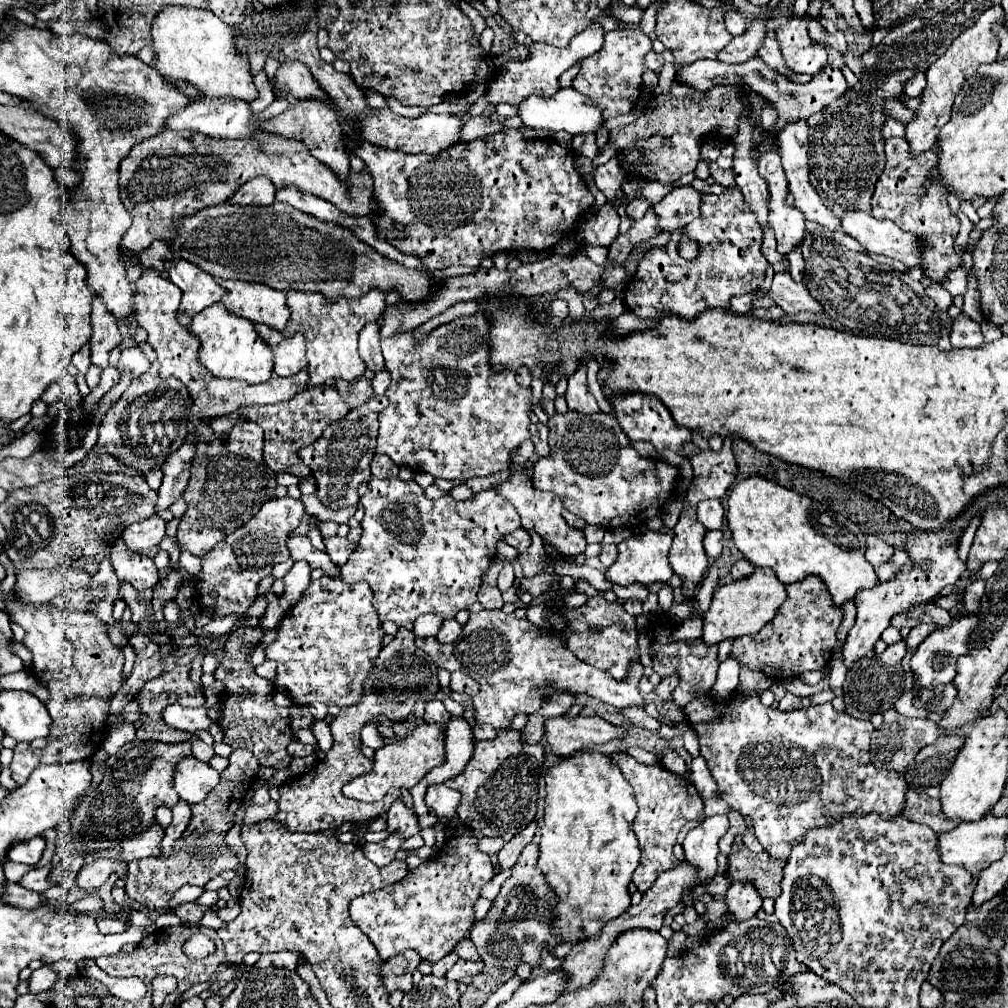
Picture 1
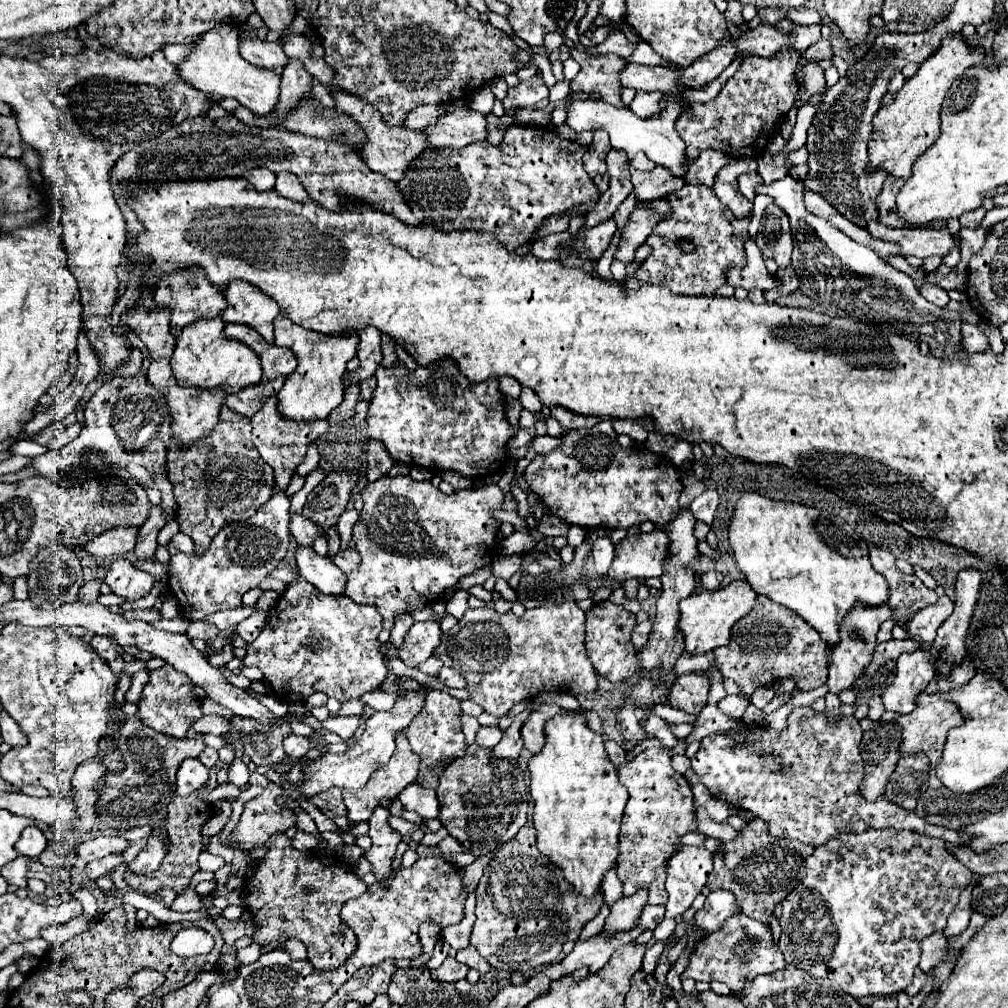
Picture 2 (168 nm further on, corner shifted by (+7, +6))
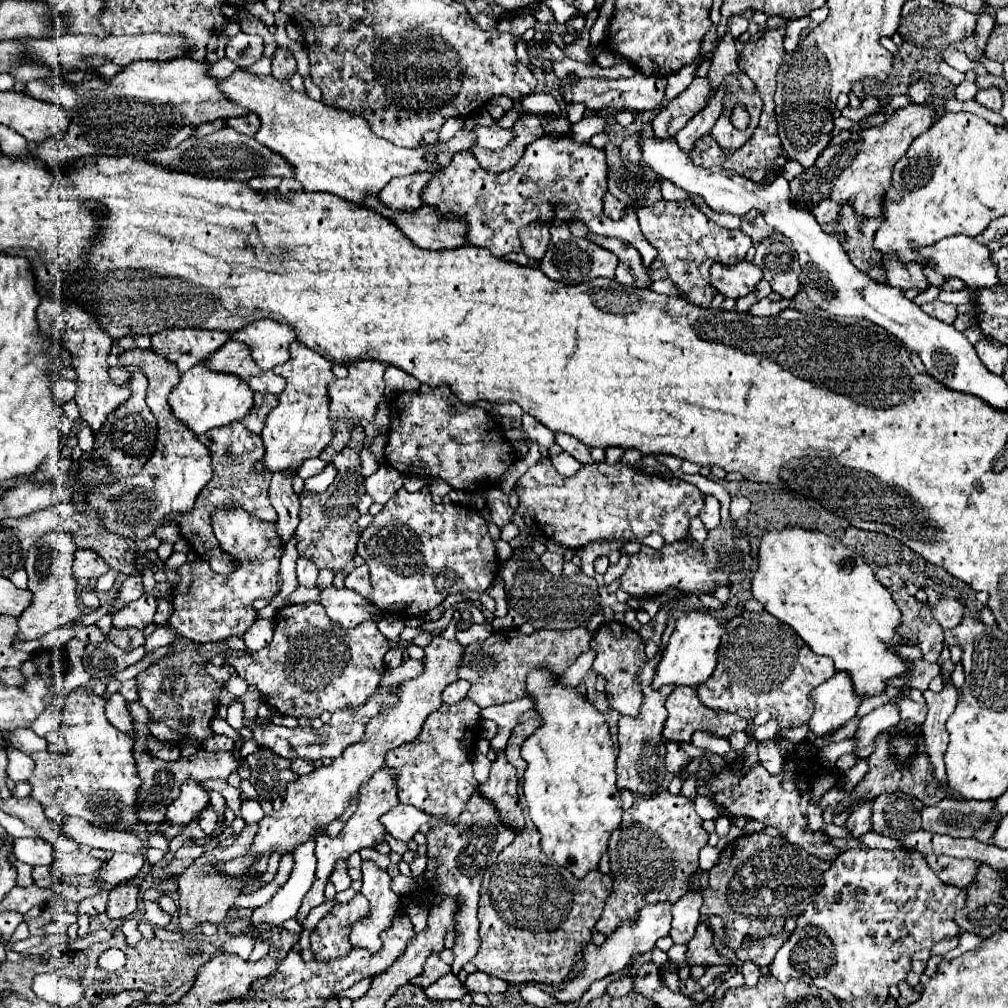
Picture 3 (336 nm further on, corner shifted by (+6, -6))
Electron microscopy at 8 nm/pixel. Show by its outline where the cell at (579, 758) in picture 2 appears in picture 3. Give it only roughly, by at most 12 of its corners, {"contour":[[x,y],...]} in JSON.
{"contour":[[547,669],[521,747],[543,853],[583,879],[623,817],[605,717]]}

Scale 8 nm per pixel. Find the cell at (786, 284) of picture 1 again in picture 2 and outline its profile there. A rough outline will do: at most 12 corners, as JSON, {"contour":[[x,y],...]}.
{"contour":[[746,241],[746,265],[726,269],[732,287],[768,291],[778,279],[766,271],[762,253]]}

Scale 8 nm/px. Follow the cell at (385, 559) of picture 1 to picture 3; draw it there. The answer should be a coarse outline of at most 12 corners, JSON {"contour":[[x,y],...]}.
{"contour":[[399,489],[361,533],[383,613],[417,617],[499,571],[471,505]]}

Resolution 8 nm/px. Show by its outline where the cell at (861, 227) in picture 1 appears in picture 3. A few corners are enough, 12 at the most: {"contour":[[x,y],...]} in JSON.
{"contour":[[967,235],[919,249],[971,289],[997,285],[989,249]]}

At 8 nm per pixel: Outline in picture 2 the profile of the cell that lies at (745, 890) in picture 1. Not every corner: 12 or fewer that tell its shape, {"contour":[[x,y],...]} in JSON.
{"contour":[[712,891],[694,915],[696,927],[710,935],[736,915],[730,891]]}

